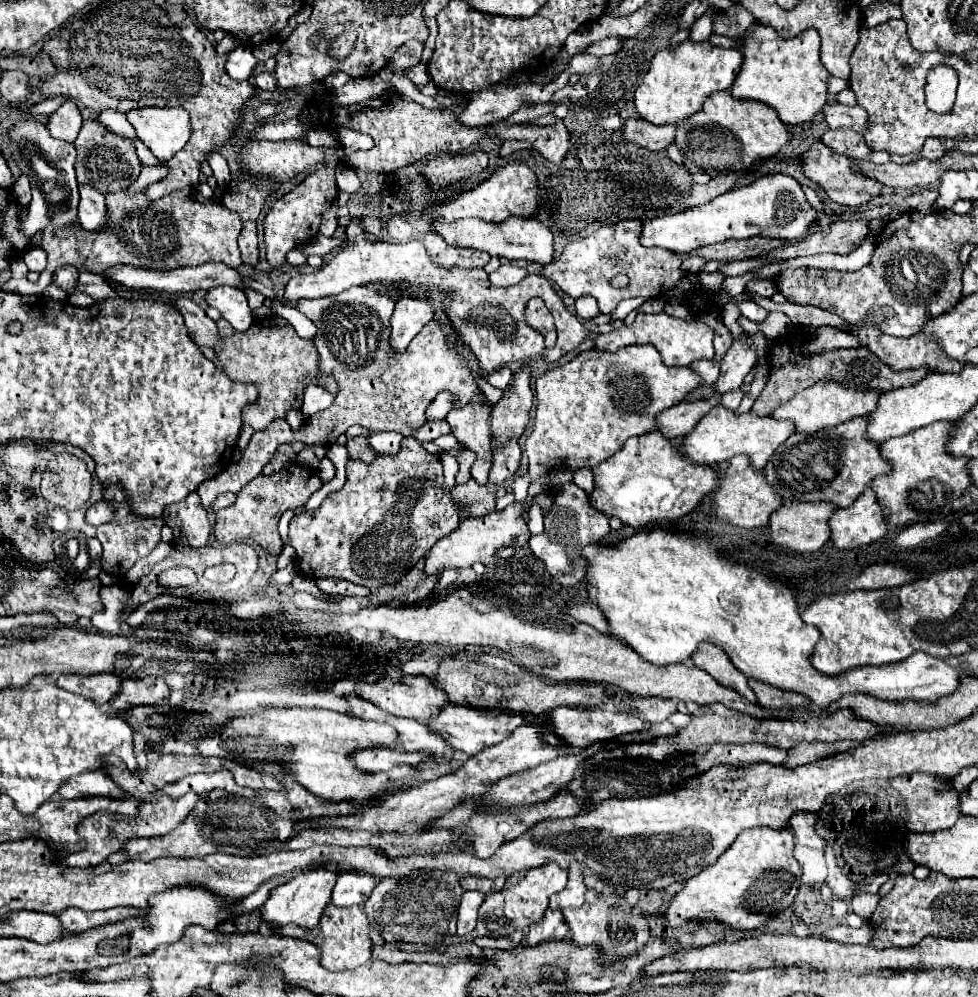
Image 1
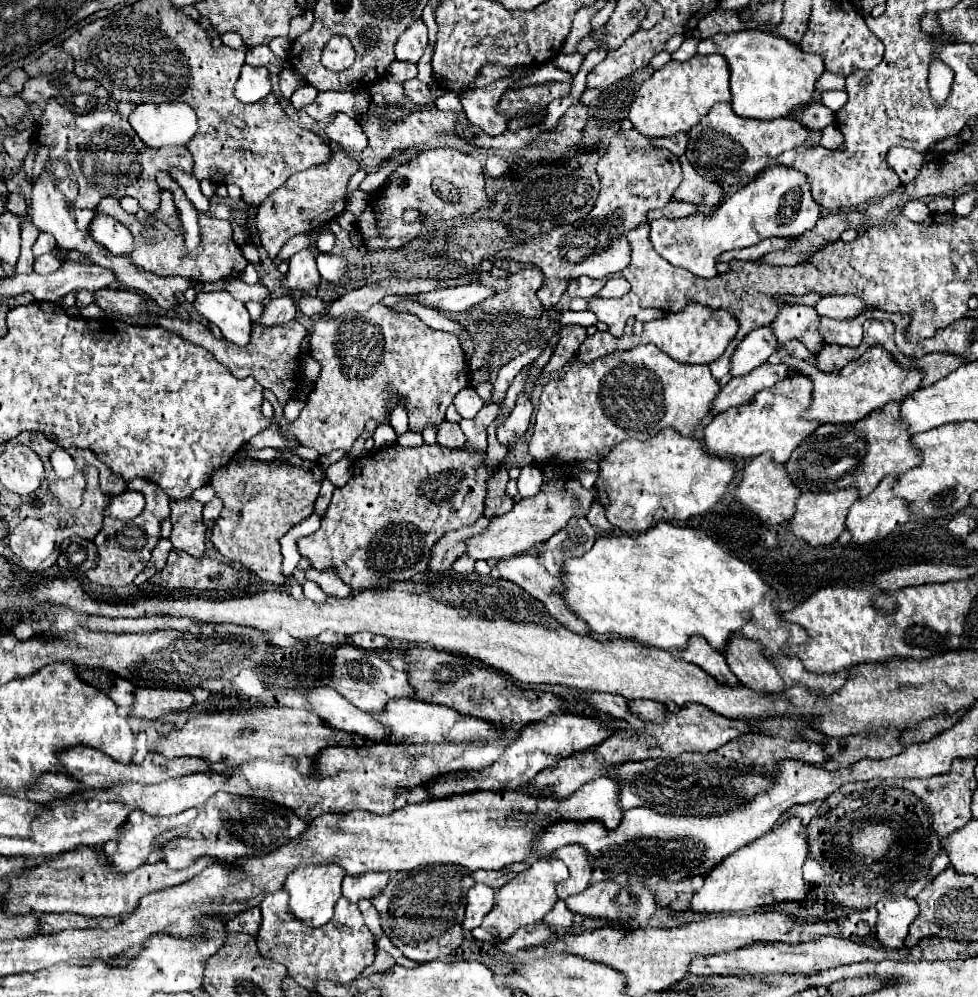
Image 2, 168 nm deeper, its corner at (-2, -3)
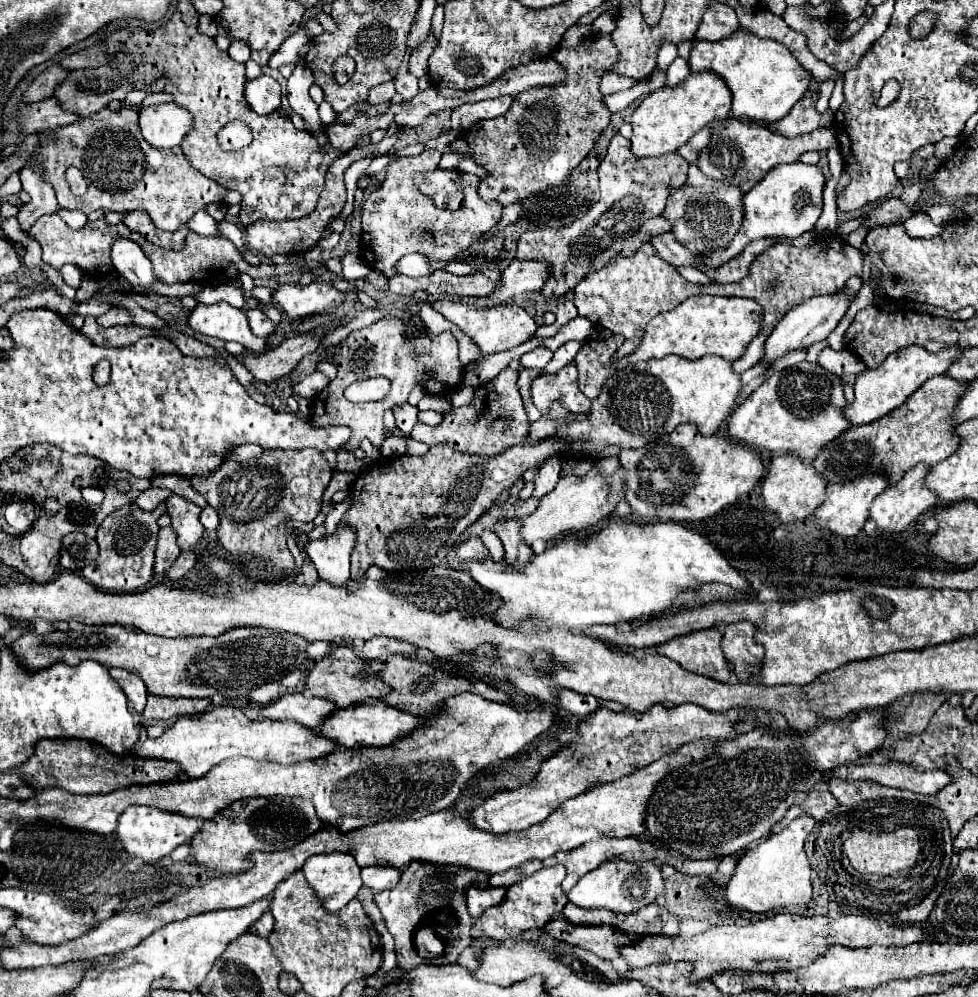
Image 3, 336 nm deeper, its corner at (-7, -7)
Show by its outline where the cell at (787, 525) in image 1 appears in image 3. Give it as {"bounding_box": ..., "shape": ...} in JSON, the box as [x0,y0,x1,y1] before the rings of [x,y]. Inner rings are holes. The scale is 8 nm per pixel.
{"bounding_box":[813,474,887,538],"shape":[[[881,474],[869,476],[869,478],[859,478],[853,482],[845,482],[845,484],[829,484],[827,486],[827,498],[825,502],[815,510],[813,520],[821,530],[829,530],[835,536],[841,538],[851,538],[857,536],[869,516],[869,506],[871,500],[881,494],[887,488],[887,480]]]}

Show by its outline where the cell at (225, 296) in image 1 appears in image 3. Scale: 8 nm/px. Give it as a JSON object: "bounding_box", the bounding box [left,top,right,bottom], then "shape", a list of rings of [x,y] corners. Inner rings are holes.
{"bounding_box":[189,302,265,352],"shape":[[[219,302],[213,306],[197,304],[195,310],[189,314],[189,326],[197,334],[215,336],[221,340],[233,340],[249,348],[251,352],[263,352],[265,340],[259,338],[249,330],[249,322],[243,310],[229,306],[227,302]]]}

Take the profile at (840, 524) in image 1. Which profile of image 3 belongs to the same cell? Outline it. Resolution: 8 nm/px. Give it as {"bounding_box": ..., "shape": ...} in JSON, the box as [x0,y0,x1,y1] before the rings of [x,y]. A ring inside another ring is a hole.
{"bounding_box":[869,466,937,532],"shape":[[[913,466],[913,470],[905,472],[905,478],[901,478],[901,482],[885,488],[873,502],[871,502],[871,510],[869,510],[869,518],[877,524],[879,532],[903,532],[911,522],[915,522],[925,510],[929,510],[937,498],[933,492],[929,492],[923,486],[923,478],[929,472],[929,466]]]}

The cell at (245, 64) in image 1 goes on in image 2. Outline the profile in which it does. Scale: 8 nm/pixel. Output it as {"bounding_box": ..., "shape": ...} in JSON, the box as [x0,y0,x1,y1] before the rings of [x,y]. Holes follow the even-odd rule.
{"bounding_box":[234,64,272,104],"shape":[[[244,64],[240,78],[236,82],[234,96],[244,104],[254,104],[266,98],[270,92],[272,92],[272,86],[270,86],[268,70],[264,66],[256,68],[256,66]]]}

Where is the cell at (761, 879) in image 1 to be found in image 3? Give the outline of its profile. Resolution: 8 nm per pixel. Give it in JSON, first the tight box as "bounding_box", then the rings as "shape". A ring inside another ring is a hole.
{"bounding_box":[725,816,815,912],"shape":[[[801,816],[787,828],[771,834],[759,846],[747,850],[735,868],[735,874],[725,886],[725,902],[743,912],[769,912],[783,906],[805,906],[811,902],[811,866],[807,862],[803,844],[813,830],[815,820]]]}

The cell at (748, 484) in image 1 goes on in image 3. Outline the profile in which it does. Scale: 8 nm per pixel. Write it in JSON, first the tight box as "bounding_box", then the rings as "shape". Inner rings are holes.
{"bounding_box":[761,454,825,522],"shape":[[[783,454],[771,460],[771,468],[767,470],[761,484],[761,496],[763,496],[763,504],[781,522],[805,520],[825,500],[825,480],[821,474],[815,472],[815,468],[809,462],[801,462],[795,454]]]}

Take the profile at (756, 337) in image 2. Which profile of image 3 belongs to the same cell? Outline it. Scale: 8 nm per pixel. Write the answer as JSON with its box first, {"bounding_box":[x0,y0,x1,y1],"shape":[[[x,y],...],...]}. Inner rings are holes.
{"bounding_box":[763,294,853,362],"shape":[[[827,294],[827,296],[815,296],[809,298],[807,302],[795,306],[793,310],[789,310],[783,320],[777,324],[777,328],[771,332],[771,336],[765,340],[765,348],[763,348],[763,358],[765,362],[775,362],[781,356],[785,356],[787,352],[793,350],[803,350],[809,348],[815,342],[821,342],[829,336],[829,332],[839,324],[839,320],[843,318],[843,314],[847,312],[849,304],[851,304],[853,296],[847,294]]]}

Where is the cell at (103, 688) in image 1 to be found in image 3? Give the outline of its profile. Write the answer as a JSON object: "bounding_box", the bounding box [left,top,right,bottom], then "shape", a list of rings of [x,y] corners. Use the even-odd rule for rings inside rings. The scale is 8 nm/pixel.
{"bounding_box":[109,668,147,712],"shape":[[[109,668],[109,674],[121,686],[121,690],[125,692],[125,696],[131,702],[133,710],[135,712],[143,712],[145,698],[147,698],[147,688],[141,682],[141,678],[137,674],[131,674],[131,672],[121,670],[121,668]]]}

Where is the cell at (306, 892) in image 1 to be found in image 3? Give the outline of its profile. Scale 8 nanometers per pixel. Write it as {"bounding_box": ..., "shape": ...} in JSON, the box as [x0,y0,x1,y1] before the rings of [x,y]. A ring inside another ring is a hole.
{"bounding_box":[301,852,363,912],"shape":[[[343,852],[313,856],[305,862],[301,872],[329,912],[341,910],[363,886],[355,858]]]}

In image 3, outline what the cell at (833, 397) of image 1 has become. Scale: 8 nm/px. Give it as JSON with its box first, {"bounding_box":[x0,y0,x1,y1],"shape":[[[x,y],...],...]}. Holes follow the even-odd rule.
{"bounding_box":[843,346,961,426],"shape":[[[921,346],[901,348],[897,354],[887,356],[881,366],[867,368],[861,374],[857,374],[855,384],[853,384],[855,400],[853,400],[853,404],[843,408],[845,418],[849,420],[851,426],[861,426],[861,424],[871,424],[873,420],[889,414],[891,410],[901,406],[923,382],[927,382],[929,378],[933,378],[937,374],[943,374],[959,354],[961,354],[961,350],[957,346],[943,348],[937,354],[927,352]]]}

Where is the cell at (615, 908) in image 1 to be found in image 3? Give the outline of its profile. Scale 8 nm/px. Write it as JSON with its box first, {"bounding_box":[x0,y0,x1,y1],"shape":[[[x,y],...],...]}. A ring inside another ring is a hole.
{"bounding_box":[567,860,661,914],"shape":[[[609,860],[581,878],[581,882],[577,882],[577,886],[567,894],[567,898],[581,908],[607,908],[617,914],[629,914],[653,904],[661,894],[661,870],[651,860]]]}

